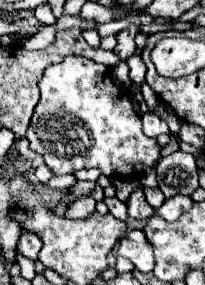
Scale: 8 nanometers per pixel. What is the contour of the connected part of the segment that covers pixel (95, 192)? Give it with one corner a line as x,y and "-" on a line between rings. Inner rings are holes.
79,181
75,187
69,189
67,195
69,195
67,207
71,207
71,203
75,203
79,197
87,197
87,195
93,195
95,201
103,201
103,189
91,181

